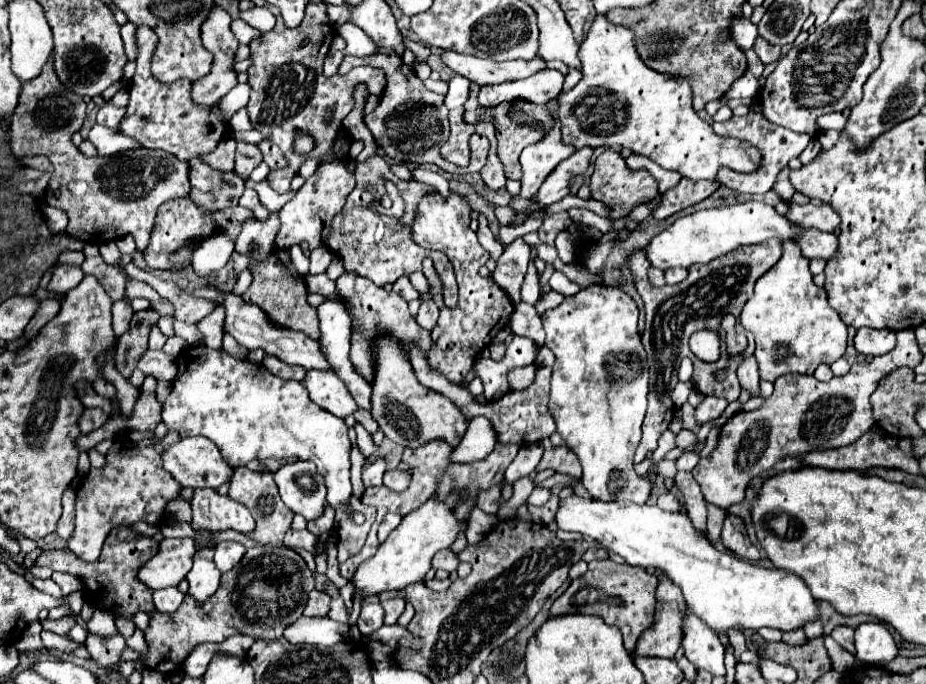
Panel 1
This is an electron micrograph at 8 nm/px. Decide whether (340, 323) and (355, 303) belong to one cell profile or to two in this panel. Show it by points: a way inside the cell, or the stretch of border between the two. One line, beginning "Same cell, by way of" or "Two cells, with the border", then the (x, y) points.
Two cells, with the border (336, 297), (342, 298), (342, 302), (345, 304), (351, 318), (351, 348), (349, 357), (352, 361), (352, 366), (371, 385)

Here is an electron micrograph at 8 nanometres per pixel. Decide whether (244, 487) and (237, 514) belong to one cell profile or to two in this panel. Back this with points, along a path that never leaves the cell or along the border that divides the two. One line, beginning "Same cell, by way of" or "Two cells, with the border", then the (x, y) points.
Two cells, with the border (228, 495), (232, 500), (248, 508), (250, 514), (254, 517), (256, 529), (253, 529), (249, 536)

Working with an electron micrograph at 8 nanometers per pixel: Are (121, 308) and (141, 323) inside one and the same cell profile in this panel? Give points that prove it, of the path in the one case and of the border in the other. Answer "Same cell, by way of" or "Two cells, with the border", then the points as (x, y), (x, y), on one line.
Two cells, with the border (116, 338), (123, 336), (124, 332), (126, 332), (126, 330), (129, 328), (134, 312)

